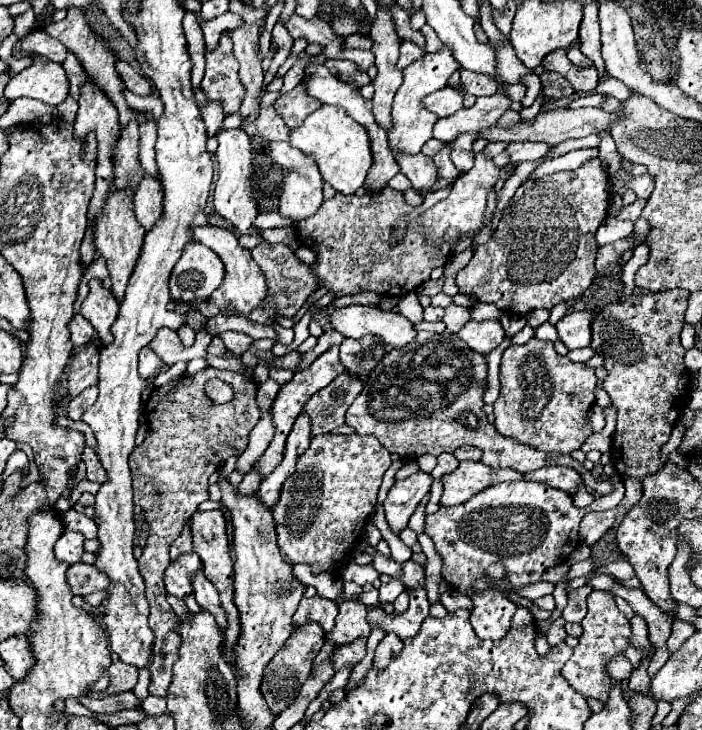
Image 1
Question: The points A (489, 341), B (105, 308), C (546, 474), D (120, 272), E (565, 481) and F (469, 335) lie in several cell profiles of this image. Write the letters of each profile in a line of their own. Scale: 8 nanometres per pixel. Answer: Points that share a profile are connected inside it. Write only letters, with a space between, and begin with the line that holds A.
A F
B
C E
D

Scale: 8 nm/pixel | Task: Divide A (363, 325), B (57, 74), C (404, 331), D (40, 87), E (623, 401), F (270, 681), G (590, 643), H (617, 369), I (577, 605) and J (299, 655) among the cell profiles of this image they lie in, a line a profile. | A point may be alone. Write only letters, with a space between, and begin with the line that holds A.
A C
B D
E H
F J
G
I

